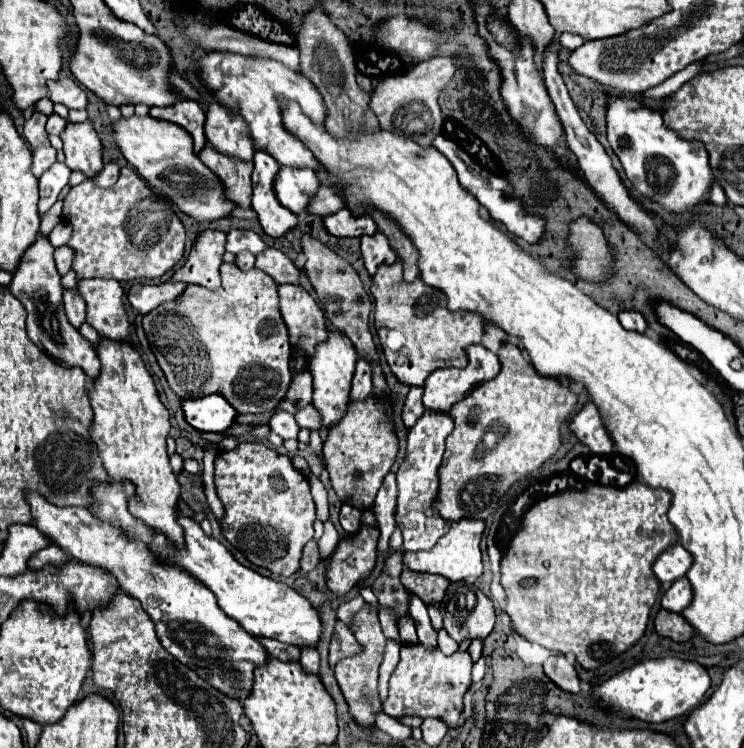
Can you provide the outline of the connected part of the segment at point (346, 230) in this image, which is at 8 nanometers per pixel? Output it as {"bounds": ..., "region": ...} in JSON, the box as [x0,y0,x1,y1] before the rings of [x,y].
{"bounds":[322,210,376,238],"region":[[[338,210],[334,214],[328,214],[322,218],[324,228],[328,230],[328,234],[338,236],[338,238],[346,238],[346,236],[364,236],[364,234],[374,234],[376,226],[374,220],[370,216],[352,216],[348,210]]]}

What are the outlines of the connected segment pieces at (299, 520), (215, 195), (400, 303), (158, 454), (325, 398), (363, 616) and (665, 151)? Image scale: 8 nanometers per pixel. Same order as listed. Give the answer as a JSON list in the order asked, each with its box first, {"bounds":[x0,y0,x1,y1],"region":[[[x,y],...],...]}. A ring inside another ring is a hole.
[{"bounds":[214,442,316,576],"region":[[[244,442],[234,450],[220,450],[214,460],[214,484],[216,494],[224,506],[224,518],[220,520],[222,536],[240,550],[254,566],[268,568],[278,576],[292,576],[300,568],[302,548],[314,536],[316,506],[310,496],[308,480],[298,472],[290,458],[266,448],[262,442]]]},{"bounds":[112,116,236,220],"region":[[[150,116],[120,118],[112,124],[114,142],[122,156],[138,170],[138,174],[152,186],[154,192],[172,200],[184,214],[194,220],[220,220],[236,206],[224,198],[224,188],[216,174],[212,174],[194,154],[190,134],[172,122],[160,122]]]},{"bounds":[372,264,484,386],"region":[[[382,264],[372,276],[374,296],[374,326],[382,344],[386,362],[394,376],[406,386],[424,386],[424,380],[436,368],[464,368],[466,348],[480,344],[484,334],[484,320],[472,312],[450,312],[446,308],[446,296],[426,286],[422,280],[412,284],[402,278],[402,264]]]},{"bounds":[88,338,184,548],"region":[[[102,338],[98,346],[98,358],[102,362],[100,376],[94,380],[94,388],[88,394],[92,408],[94,408],[94,426],[92,438],[100,450],[100,458],[104,460],[104,468],[114,482],[130,482],[134,484],[134,496],[128,500],[128,510],[138,520],[148,524],[156,534],[168,536],[174,548],[184,548],[184,530],[178,524],[178,500],[180,500],[180,484],[176,474],[170,468],[168,454],[166,454],[166,436],[170,432],[170,414],[168,408],[160,402],[152,376],[148,374],[140,354],[132,344],[112,342]]]},{"bounds":[310,332,358,428],"region":[[[330,332],[328,340],[316,346],[316,354],[310,360],[310,374],[314,378],[312,404],[318,410],[324,428],[332,428],[346,414],[346,408],[350,402],[350,398],[348,398],[350,396],[350,382],[352,382],[356,360],[358,360],[358,356],[354,352],[354,346],[340,332]]]},{"bounds":[336,604,386,728],"region":[[[364,604],[364,608],[358,610],[358,614],[354,616],[350,630],[352,630],[352,634],[354,634],[354,638],[362,650],[336,664],[336,680],[338,680],[338,686],[342,690],[346,704],[350,708],[352,720],[362,728],[374,728],[376,714],[382,712],[382,700],[378,694],[378,668],[382,664],[384,650],[386,650],[386,638],[380,630],[378,610],[370,604]]]},{"bounds":[606,98,714,212],"region":[[[612,98],[606,102],[606,134],[628,180],[640,194],[672,212],[692,208],[708,198],[714,176],[704,144],[680,138],[674,130],[664,126],[658,110],[644,108],[632,98]]]}]

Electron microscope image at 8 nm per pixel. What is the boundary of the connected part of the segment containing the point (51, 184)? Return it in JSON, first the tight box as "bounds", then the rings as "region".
{"bounds":[38,162,70,214],"region":[[[56,162],[50,170],[44,172],[44,176],[40,178],[40,202],[38,202],[40,214],[48,212],[50,206],[58,200],[58,194],[68,184],[68,178],[70,170],[66,168],[66,164],[60,162]]]}

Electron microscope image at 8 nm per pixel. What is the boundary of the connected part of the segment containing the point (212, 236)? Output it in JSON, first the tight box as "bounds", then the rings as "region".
{"bounds":[172,230,226,290],"region":[[[204,230],[196,244],[192,246],[184,266],[180,266],[172,282],[184,282],[184,284],[198,284],[208,290],[216,290],[220,286],[220,270],[222,254],[224,254],[226,234],[218,230]]]}

